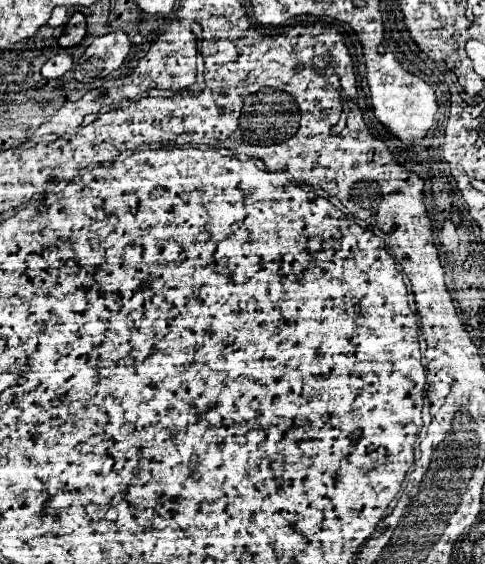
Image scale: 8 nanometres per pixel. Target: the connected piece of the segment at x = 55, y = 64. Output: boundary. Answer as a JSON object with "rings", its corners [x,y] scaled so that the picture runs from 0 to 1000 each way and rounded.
{"rings":[[[118,94],[113,101],[105,101],[105,105],[89,115],[85,133],[89,133],[93,140],[122,140],[130,129],[138,129],[138,126],[146,122],[146,115],[151,115],[146,98],[138,98],[138,94]]]}

